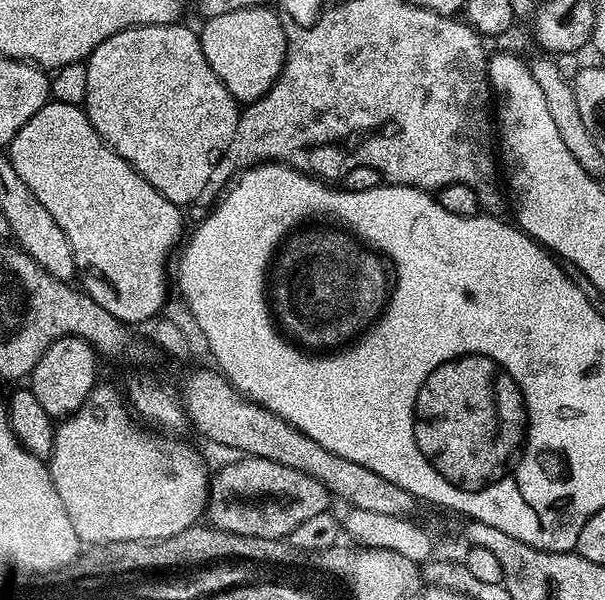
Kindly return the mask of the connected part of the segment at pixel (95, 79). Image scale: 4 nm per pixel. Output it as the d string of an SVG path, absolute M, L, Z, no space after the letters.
M150 24L121 30L91 51L85 63L89 90L85 101L87 117L99 137L126 164L141 173L169 202L186 206L207 188L215 167L231 147L240 105L205 58L199 37L178 24Z

